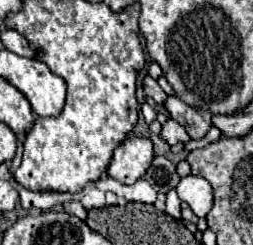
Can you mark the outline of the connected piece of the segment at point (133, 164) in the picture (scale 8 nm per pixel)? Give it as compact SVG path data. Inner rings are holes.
M127 138L123 140L111 158L107 174L121 184L135 184L153 160L153 144L149 138Z

